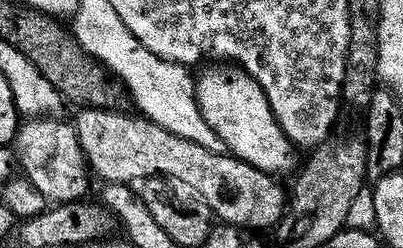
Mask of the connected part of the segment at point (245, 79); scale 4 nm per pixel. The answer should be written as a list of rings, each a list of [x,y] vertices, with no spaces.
[[[239,68],[228,69],[232,70],[208,70],[196,82],[196,99],[206,124],[210,124],[210,128],[227,144],[229,151],[246,164],[273,176],[281,176],[280,174],[286,173],[287,170],[294,169],[297,147],[292,145],[292,141],[280,127],[280,121],[274,116],[266,92],[247,72]]]

